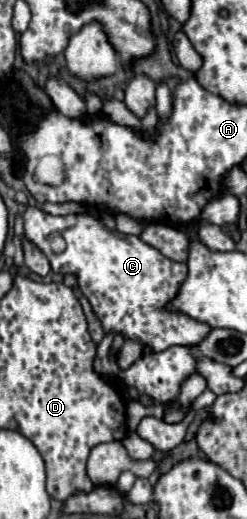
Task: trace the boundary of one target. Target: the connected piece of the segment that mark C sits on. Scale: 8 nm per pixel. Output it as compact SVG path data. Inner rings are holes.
M29 206L23 212L23 222L25 240L31 240L47 256L51 270L77 276L77 286L89 300L105 334L123 334L125 340L137 340L151 352L163 352L171 346L201 344L211 332L209 324L167 308L187 278L187 264L169 260L139 236L107 230L91 214L51 216ZM53 236L65 238L65 252L51 252Z

